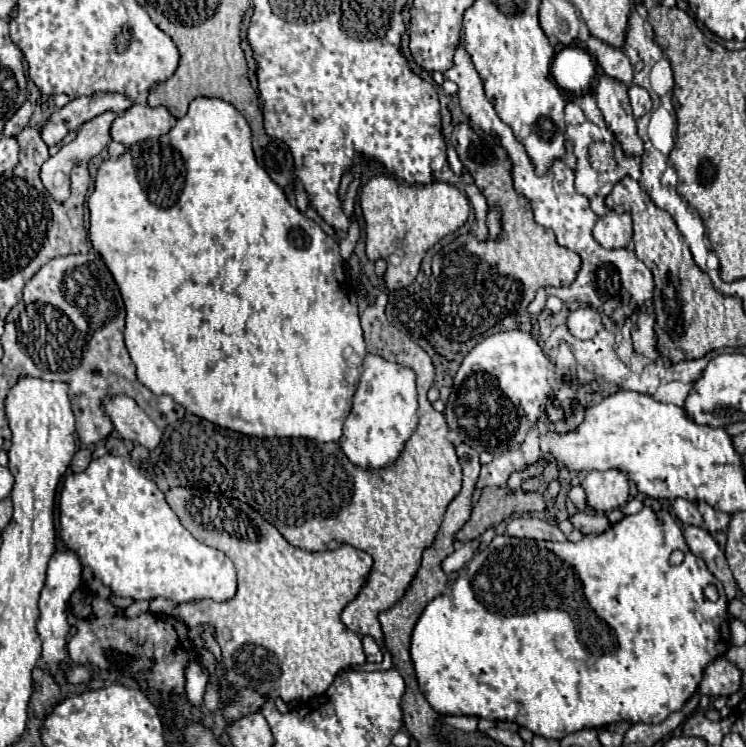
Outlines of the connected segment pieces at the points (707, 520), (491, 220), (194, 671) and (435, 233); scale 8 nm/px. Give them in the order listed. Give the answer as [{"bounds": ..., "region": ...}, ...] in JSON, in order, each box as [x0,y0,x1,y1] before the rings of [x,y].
[{"bounds":[696,501,730,533],"region":[[[696,501],[696,507],[698,507],[698,511],[702,513],[702,517],[704,517],[704,527],[706,527],[710,533],[714,533],[714,531],[718,531],[718,529],[726,531],[728,521],[730,521],[730,515],[728,515],[728,513],[716,511],[716,509],[712,509],[708,503],[704,503],[704,501]]]},{"bounds":[488,207,500,237],"region":[[[496,207],[488,209],[488,229],[490,229],[490,237],[498,237],[498,233],[500,233],[500,211]]]},{"bounds":[186,661,208,707],"region":[[[192,661],[186,669],[186,697],[188,697],[188,703],[192,707],[202,705],[206,683],[208,683],[206,669],[198,661]]]},{"bounds":[360,175,470,291],"region":[[[384,175],[372,177],[364,185],[360,205],[366,219],[366,255],[370,261],[386,261],[382,281],[388,291],[408,287],[416,279],[426,251],[442,237],[462,227],[470,213],[468,199],[450,183],[435,181],[427,185],[406,185]]]}]

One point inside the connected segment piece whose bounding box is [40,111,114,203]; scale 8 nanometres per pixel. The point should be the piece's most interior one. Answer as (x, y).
(93, 136)

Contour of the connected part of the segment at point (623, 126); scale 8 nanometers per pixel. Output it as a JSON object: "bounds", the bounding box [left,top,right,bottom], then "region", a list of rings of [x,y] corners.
{"bounds":[596,75,642,155],"region":[[[602,75],[596,85],[598,107],[606,119],[606,125],[614,131],[622,149],[630,155],[642,155],[642,141],[636,133],[636,121],[632,117],[630,101],[628,101],[628,85]]]}

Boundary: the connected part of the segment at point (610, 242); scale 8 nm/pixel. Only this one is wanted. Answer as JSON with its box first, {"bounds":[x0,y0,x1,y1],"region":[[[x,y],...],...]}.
{"bounds":[592,211,632,249],"region":[[[610,211],[596,221],[592,235],[604,249],[628,247],[632,241],[632,217],[628,213],[618,215]]]}

